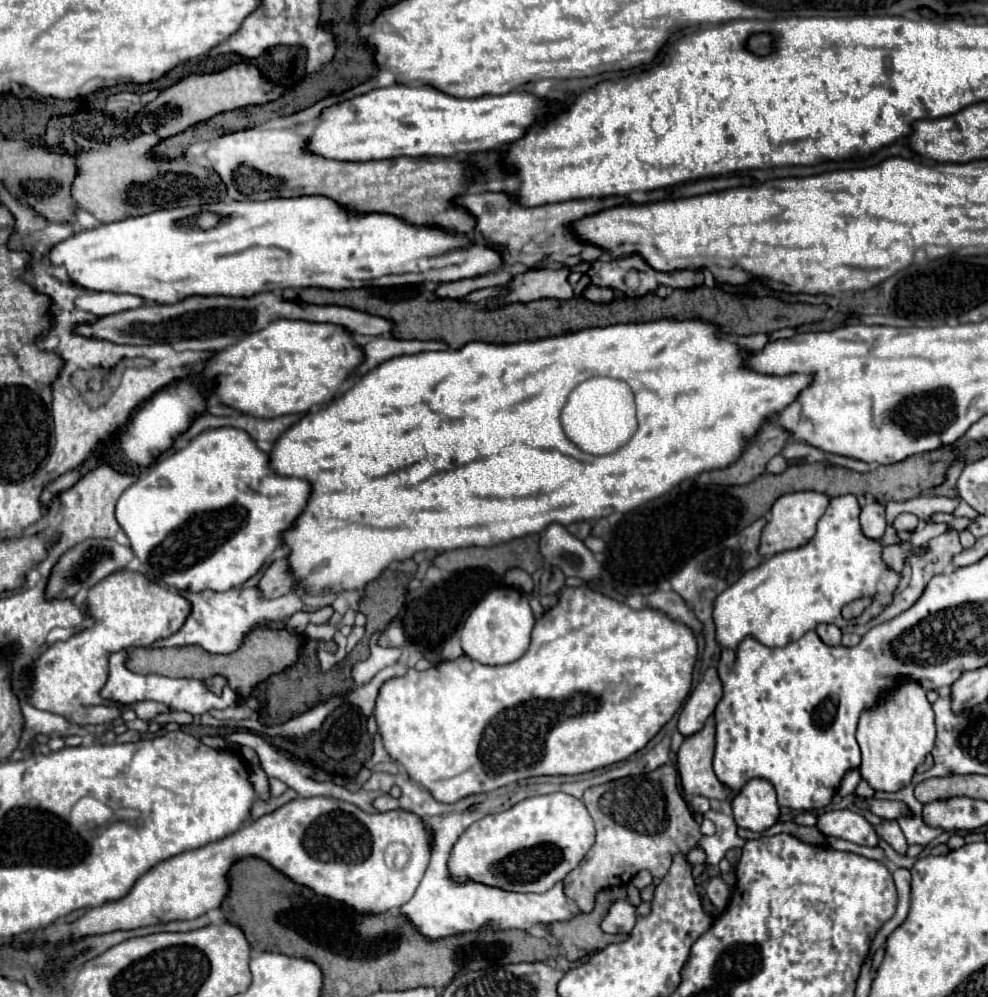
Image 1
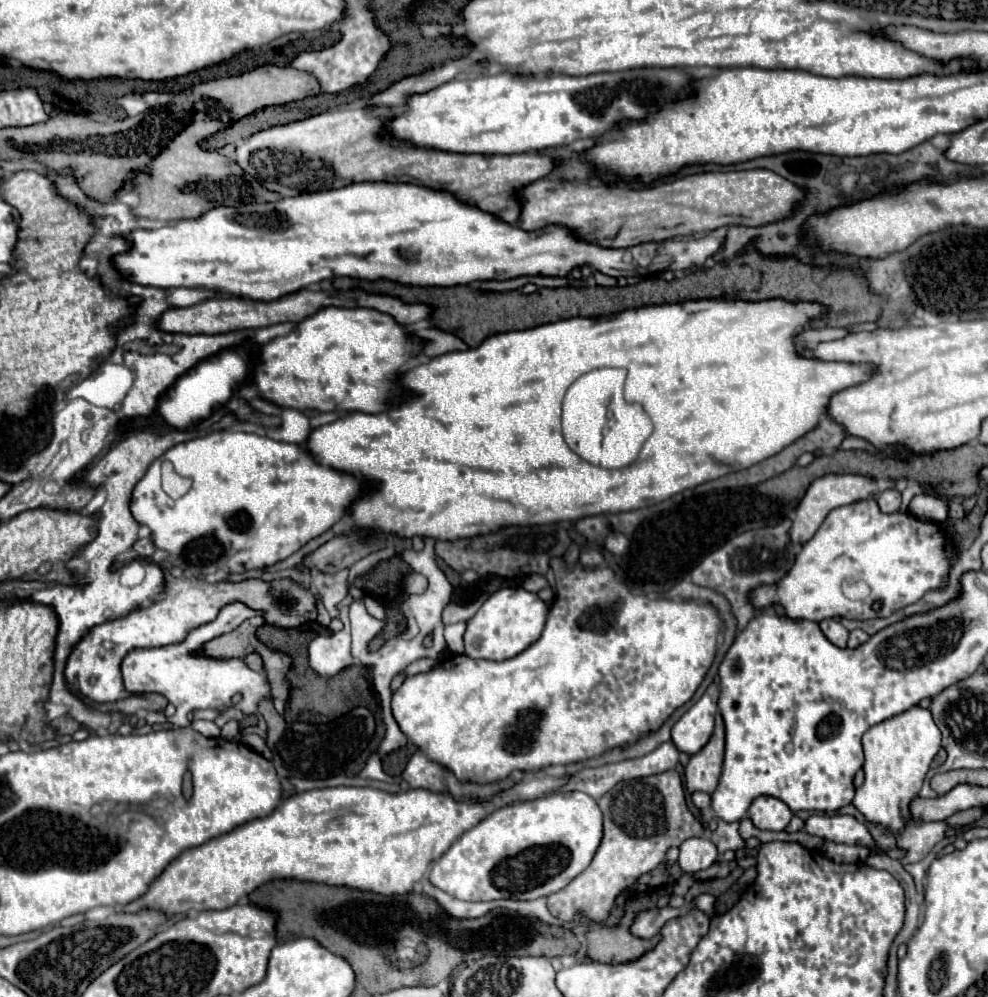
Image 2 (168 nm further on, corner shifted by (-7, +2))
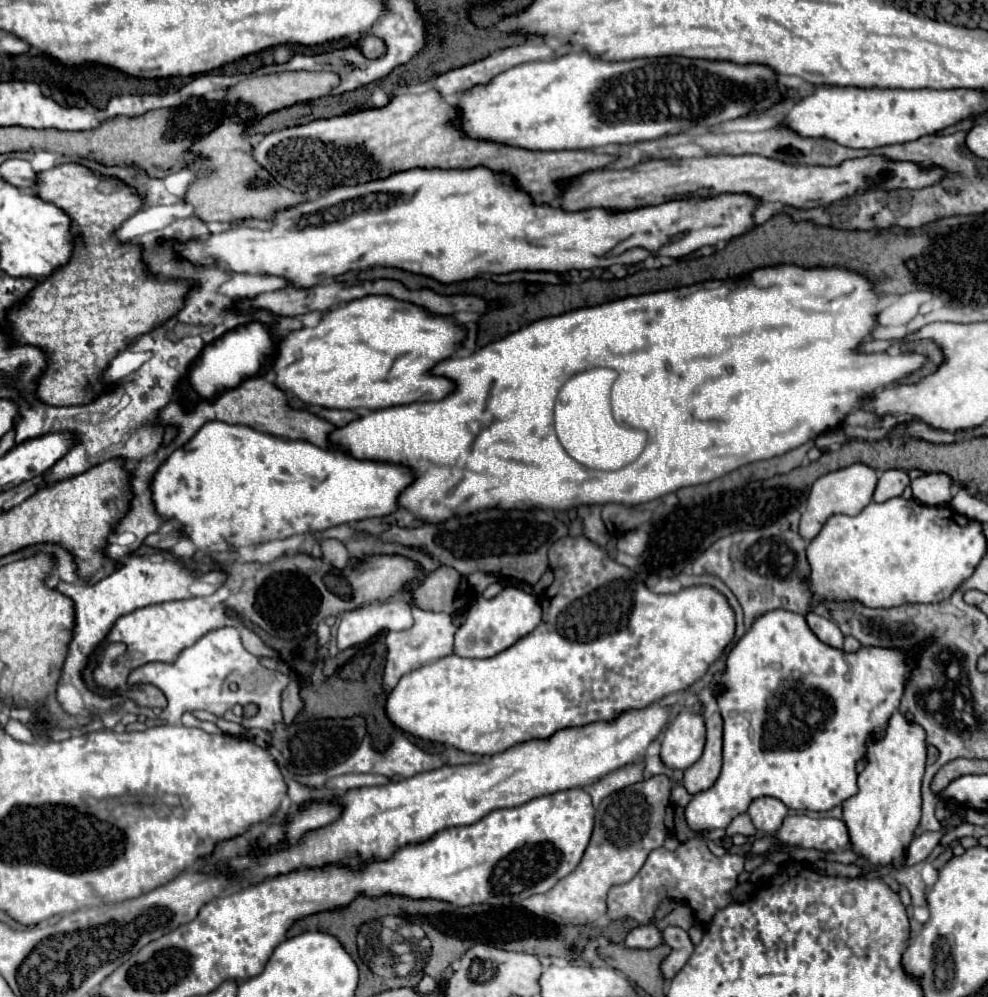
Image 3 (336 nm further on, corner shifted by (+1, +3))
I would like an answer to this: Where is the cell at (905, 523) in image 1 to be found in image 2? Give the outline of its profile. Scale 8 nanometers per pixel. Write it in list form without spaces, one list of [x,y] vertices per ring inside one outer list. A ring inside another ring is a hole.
[[[927,492],[923,496],[915,496],[909,504],[909,512],[915,518],[925,520],[925,522],[941,524],[941,522],[947,520],[947,504],[931,492]]]

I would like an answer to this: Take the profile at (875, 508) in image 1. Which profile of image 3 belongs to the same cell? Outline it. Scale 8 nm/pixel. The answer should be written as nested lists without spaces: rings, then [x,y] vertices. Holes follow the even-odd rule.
[[[887,469],[887,471],[881,473],[873,497],[875,497],[877,503],[883,503],[883,501],[887,501],[891,497],[899,497],[909,483],[911,483],[911,479],[909,479],[907,471],[903,471],[903,469]]]

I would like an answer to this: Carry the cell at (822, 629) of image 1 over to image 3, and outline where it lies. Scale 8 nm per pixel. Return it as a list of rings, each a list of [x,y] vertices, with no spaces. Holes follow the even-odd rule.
[[[809,613],[807,615],[807,625],[817,635],[819,641],[823,641],[823,643],[827,643],[835,649],[843,647],[843,633],[839,631],[839,627],[833,621],[829,621],[825,617],[819,617],[815,613]]]

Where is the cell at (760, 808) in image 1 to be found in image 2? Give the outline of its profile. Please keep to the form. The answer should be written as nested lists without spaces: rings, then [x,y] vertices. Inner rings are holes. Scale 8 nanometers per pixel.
[[[757,796],[749,806],[749,818],[761,830],[783,830],[791,816],[791,808],[773,796]]]

